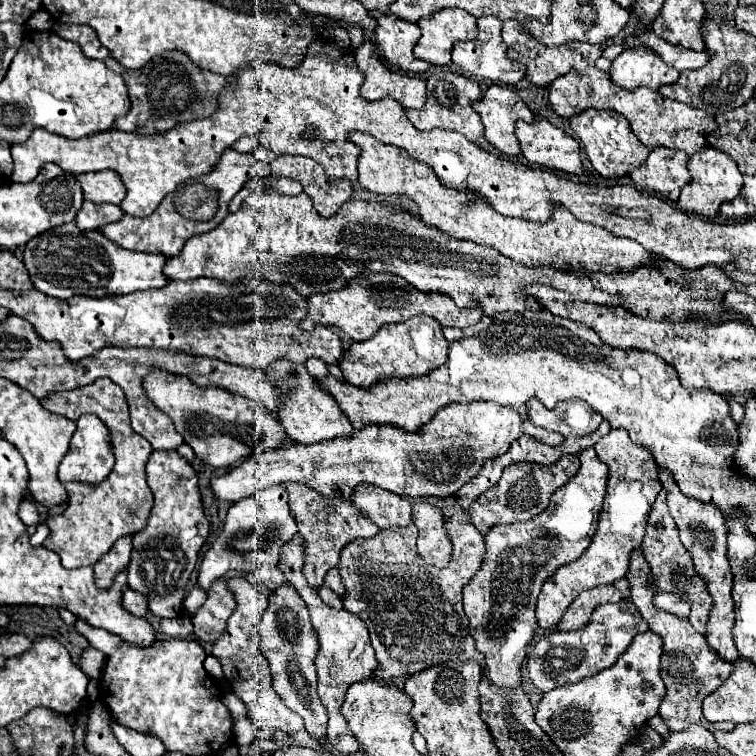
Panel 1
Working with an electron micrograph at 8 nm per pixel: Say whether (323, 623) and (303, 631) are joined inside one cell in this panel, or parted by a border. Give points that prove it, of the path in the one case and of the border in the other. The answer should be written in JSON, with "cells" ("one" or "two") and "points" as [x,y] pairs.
{"cells":"two","points":[[286,582],[296,589],[304,603],[308,606],[312,625],[318,634],[319,651],[315,660],[318,676],[317,690],[322,705],[326,708]]}

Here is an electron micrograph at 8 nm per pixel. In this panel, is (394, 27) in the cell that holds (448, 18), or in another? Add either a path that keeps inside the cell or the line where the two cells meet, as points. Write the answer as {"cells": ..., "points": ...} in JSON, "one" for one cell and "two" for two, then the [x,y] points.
{"cells":"two","points":[[417,23],[421,29],[422,36],[414,47],[414,55],[418,59],[431,63],[432,68]]}

